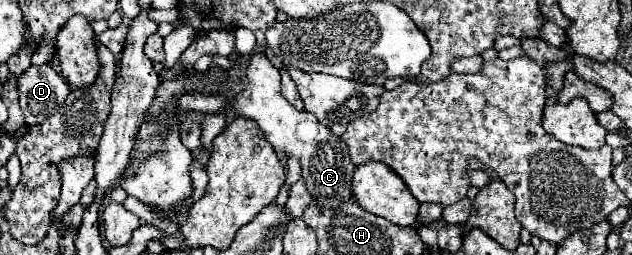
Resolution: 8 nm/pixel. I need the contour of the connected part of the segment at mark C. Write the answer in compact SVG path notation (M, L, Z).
M255 53L251 57L247 67L247 81L247 89L229 103L229 109L235 115L255 119L277 153L299 159L301 179L307 181L307 191L317 205L335 209L335 205L355 201L355 195L351 193L351 177L355 165L351 157L347 157L347 145L343 145L343 139L335 135L329 125L319 123L315 115L297 111L291 103L287 103L287 99L281 95L279 69L275 69L263 53Z

